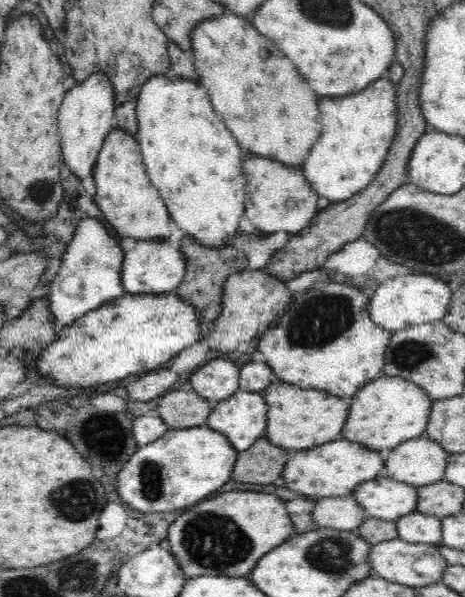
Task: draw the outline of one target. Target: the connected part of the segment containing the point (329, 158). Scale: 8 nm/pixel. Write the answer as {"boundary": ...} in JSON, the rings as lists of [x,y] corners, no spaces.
{"boundary":[[[386,70],[382,76],[356,95],[322,97],[318,105],[322,113],[320,117],[322,131],[320,131],[320,139],[310,149],[310,157],[306,159],[306,165],[304,165],[304,175],[308,181],[312,181],[319,197],[326,197],[331,202],[345,201],[366,189],[386,161],[391,148],[390,143],[396,137],[397,85],[390,81],[389,70]]]}

